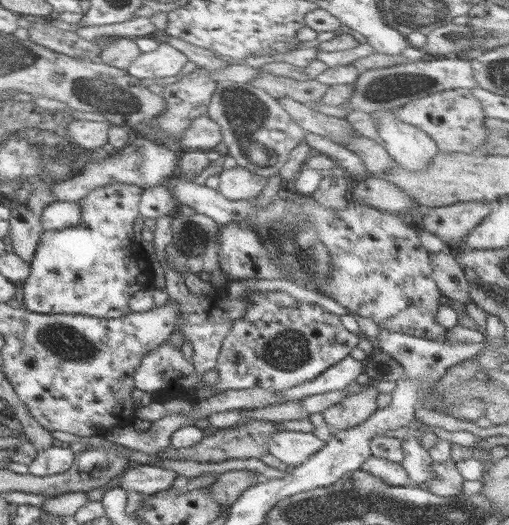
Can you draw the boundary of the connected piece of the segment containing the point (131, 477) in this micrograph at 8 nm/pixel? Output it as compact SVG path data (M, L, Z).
M138 463L131 464L123 473L122 477L118 479L117 486L122 488L125 492L135 491L136 494L140 493L143 496L151 496L156 492L164 491L172 487L172 484L178 475L175 470L172 471L168 468L167 464L165 469L157 467L156 465L141 465Z

